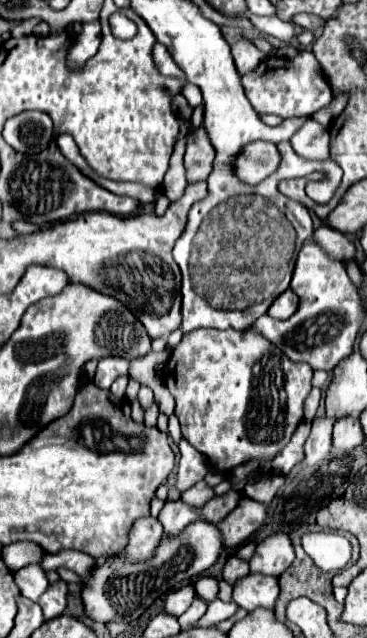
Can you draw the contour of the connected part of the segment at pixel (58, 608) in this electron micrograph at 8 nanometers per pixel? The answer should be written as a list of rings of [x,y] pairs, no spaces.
[[[58,580],[58,582],[50,584],[48,590],[40,596],[38,604],[42,606],[42,612],[44,612],[46,620],[52,620],[52,618],[60,616],[62,610],[66,608],[66,582]]]

